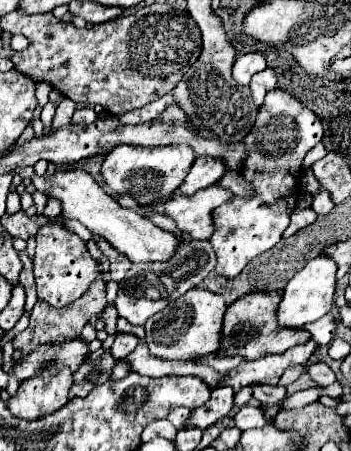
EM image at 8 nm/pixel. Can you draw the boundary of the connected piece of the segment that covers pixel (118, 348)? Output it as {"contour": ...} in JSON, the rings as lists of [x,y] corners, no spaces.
{"contour":[[[117,334],[115,342],[111,346],[111,354],[115,360],[123,360],[127,354],[131,354],[131,350],[135,350],[135,346],[139,344],[139,338],[133,334]]]}

